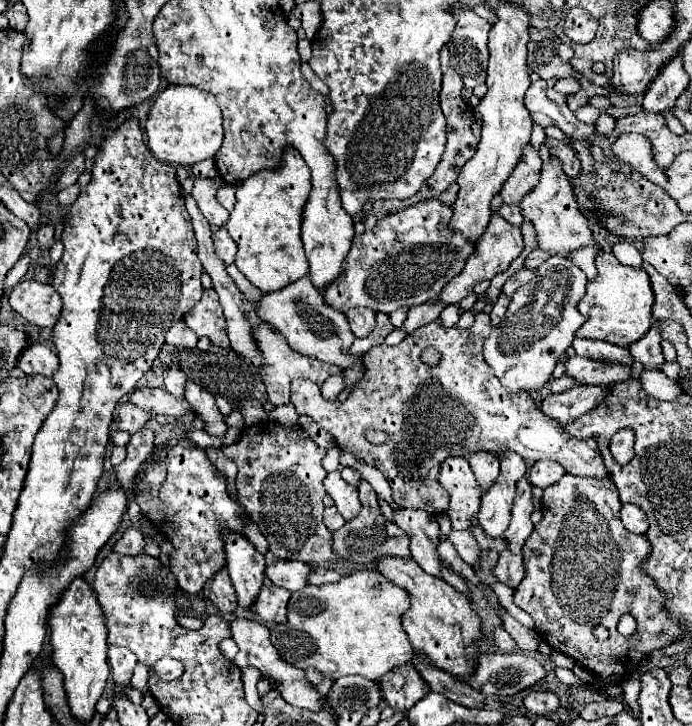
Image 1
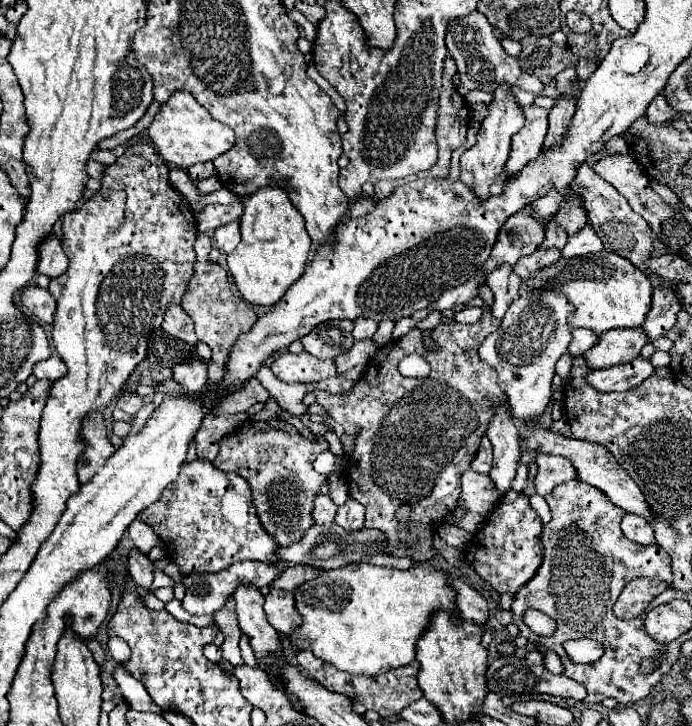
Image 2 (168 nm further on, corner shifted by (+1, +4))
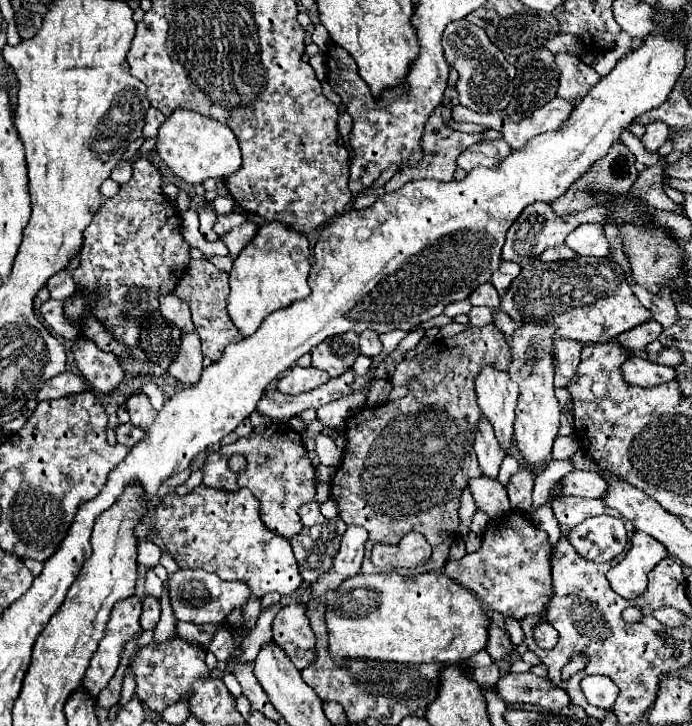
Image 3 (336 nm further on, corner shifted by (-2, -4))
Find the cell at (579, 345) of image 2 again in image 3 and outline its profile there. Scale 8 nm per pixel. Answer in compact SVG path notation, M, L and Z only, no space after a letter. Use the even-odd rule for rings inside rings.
M556 339L554 341L554 387L566 387L570 379L576 373L576 367L580 363L580 351L582 343L576 343L572 339Z

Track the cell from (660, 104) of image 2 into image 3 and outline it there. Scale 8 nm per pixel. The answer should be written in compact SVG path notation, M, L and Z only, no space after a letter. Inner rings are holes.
M652 123L646 127L646 133L642 135L642 145L648 153L656 153L668 139L668 127L664 127L664 123Z

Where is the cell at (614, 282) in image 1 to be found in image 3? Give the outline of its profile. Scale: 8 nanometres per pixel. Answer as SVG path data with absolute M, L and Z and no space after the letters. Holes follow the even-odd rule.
M576 257L572 261L558 261L558 263L542 263L534 261L522 267L520 275L512 281L508 291L502 297L500 307L516 321L516 323L534 323L534 325L556 325L556 335L564 339L574 339L580 343L606 343L616 335L646 323L652 315L646 307L640 307L640 301L632 293L626 271L610 257Z

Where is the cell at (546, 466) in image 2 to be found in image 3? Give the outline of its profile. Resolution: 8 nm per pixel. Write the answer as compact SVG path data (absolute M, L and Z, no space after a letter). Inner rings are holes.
M572 471L562 479L562 493L564 495L576 495L576 497L586 497L586 499L602 499L604 493L608 491L608 483L588 471Z

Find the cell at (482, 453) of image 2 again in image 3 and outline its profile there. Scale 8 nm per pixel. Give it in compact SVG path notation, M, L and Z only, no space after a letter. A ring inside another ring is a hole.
M484 415L480 417L480 423L478 423L474 451L478 455L478 463L480 463L482 473L486 477L496 477L498 469L500 469L500 463L506 457L506 453L502 451L498 439L494 437L494 429Z

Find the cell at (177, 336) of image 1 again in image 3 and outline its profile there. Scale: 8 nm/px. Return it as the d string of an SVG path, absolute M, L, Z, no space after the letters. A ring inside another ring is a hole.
M160 293L160 313L178 325L182 331L194 331L194 325L190 321L190 309L188 303L178 299L174 293Z

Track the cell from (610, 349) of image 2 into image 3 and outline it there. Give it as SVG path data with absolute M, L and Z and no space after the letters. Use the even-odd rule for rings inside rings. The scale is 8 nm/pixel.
M654 319L634 327L632 331L624 331L624 335L618 335L616 339L630 351L630 353L636 353L636 351L642 351L648 343L652 343L654 339L658 339L658 335L662 333L662 327L660 323L656 323Z

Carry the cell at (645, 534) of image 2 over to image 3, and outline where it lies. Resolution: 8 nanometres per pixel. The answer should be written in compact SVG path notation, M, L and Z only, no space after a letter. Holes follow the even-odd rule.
M636 531L632 537L630 551L616 567L612 567L606 573L606 579L620 597L636 599L646 593L648 587L646 575L666 557L668 551L664 551L664 547L660 547L656 539Z

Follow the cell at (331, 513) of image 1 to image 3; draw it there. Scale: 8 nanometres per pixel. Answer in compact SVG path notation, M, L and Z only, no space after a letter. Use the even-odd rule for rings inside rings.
M310 501L310 503L304 503L300 507L300 521L304 527L312 527L312 525L318 525L318 523L326 523L324 515L320 515L320 505Z

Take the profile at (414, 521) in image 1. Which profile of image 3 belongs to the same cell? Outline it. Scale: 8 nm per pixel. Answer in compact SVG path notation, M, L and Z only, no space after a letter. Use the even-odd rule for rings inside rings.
M490 625L490 637L488 637L486 651L490 653L494 661L504 661L504 659L510 659L510 655L514 653L514 645L508 633L504 633L498 625Z

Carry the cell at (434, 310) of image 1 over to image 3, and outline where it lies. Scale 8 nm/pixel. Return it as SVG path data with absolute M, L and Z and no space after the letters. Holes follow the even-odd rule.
M488 281L480 287L476 287L476 291L472 291L470 295L470 303L472 305L488 305L488 307L498 307L500 305L500 295L496 291L496 287Z

